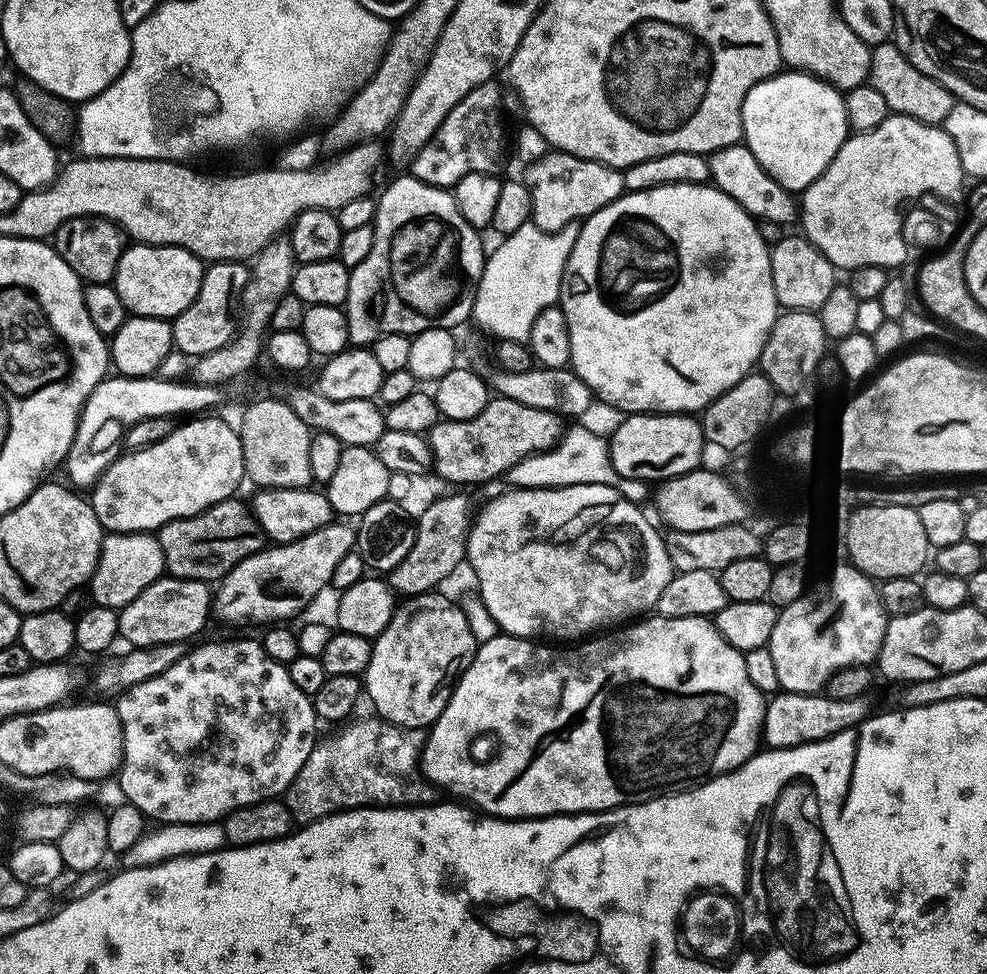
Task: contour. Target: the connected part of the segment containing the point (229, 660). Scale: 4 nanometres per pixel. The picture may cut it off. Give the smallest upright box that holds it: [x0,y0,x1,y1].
[114,640,318,825]

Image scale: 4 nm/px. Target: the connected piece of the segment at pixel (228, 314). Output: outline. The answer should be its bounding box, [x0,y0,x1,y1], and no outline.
[171,260,245,358]

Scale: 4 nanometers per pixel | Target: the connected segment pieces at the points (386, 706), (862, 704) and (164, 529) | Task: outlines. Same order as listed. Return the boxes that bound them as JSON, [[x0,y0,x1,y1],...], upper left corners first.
[[362,590,478,729],[763,690,870,749],[158,498,266,582]]

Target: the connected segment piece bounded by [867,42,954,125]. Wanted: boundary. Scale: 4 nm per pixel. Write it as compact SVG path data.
M892 42L878 44L872 48L867 83L872 84L878 94L882 94L889 113L909 116L918 122L943 125L946 114L950 114L954 103L954 98L950 90L946 90L946 86L922 74L922 70L911 64L903 51Z

